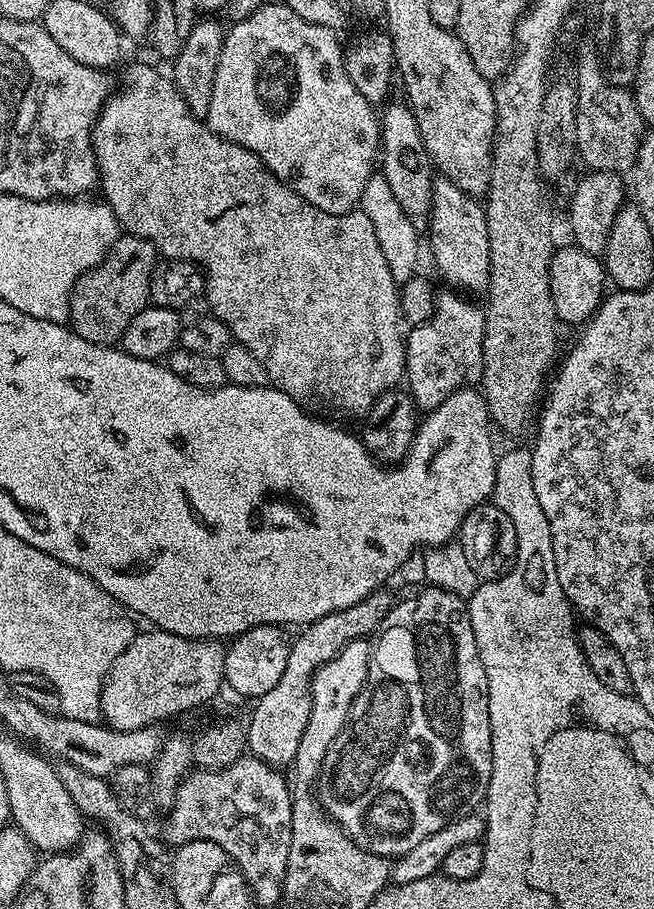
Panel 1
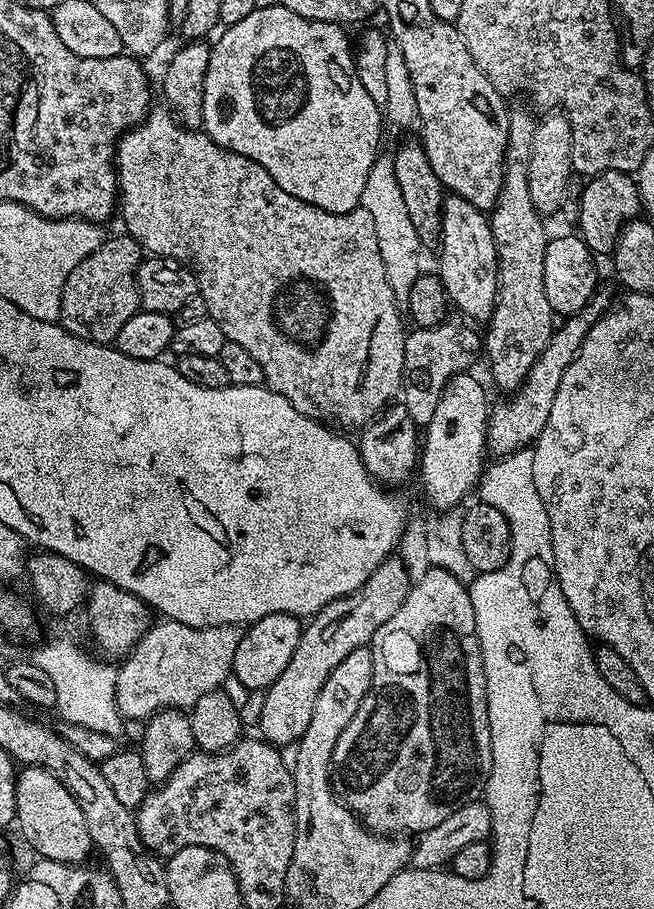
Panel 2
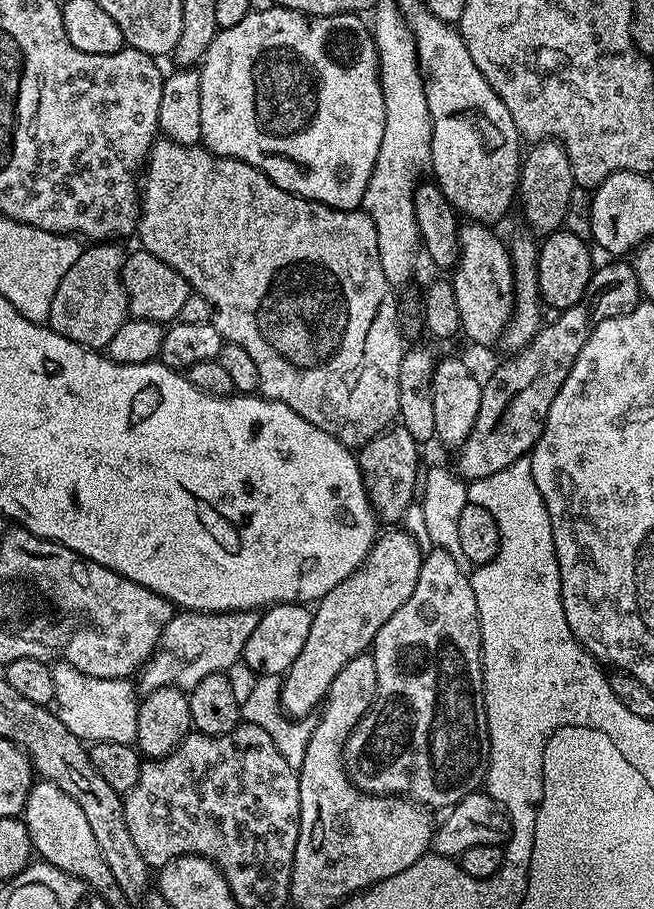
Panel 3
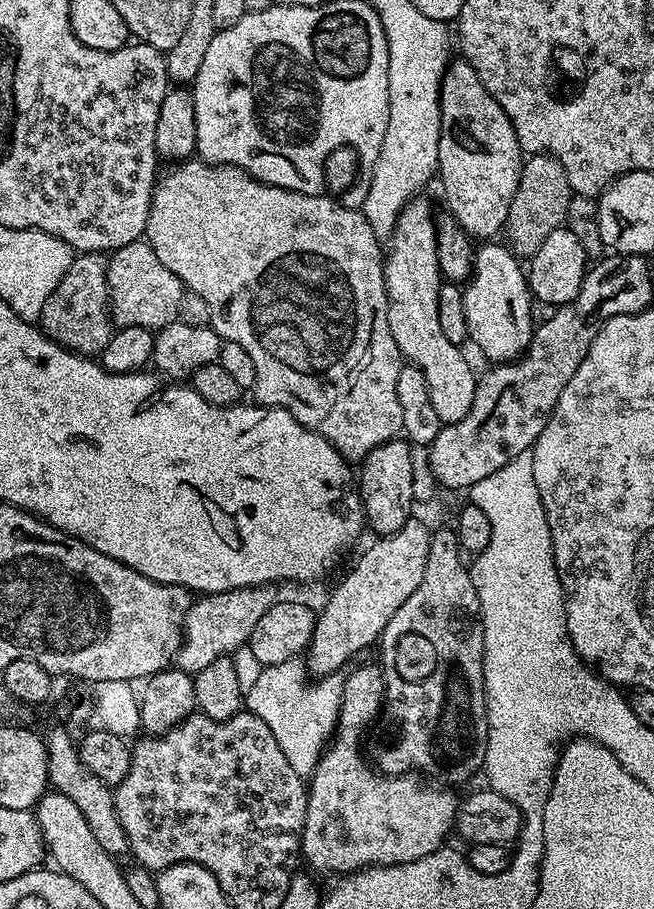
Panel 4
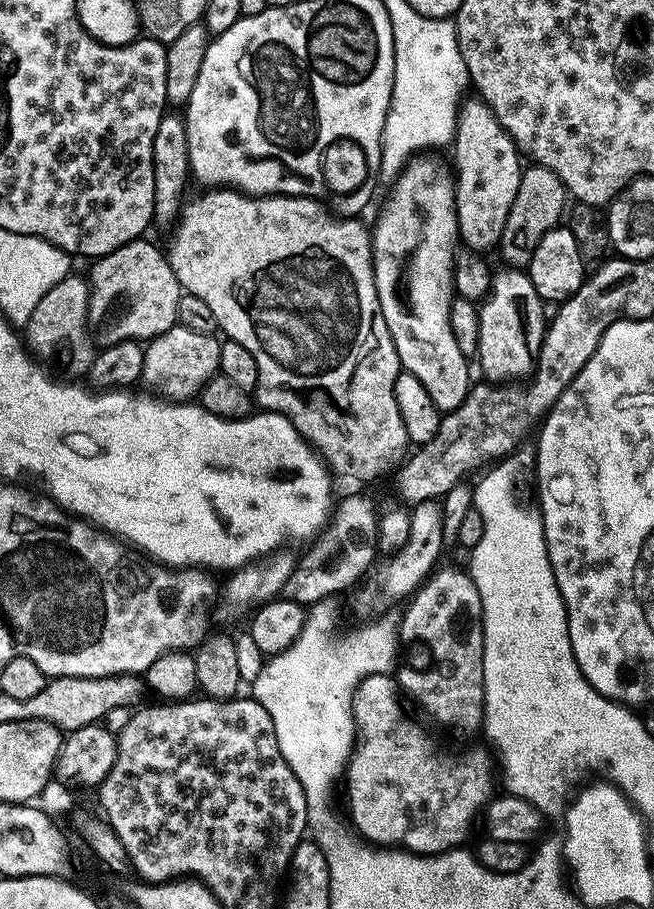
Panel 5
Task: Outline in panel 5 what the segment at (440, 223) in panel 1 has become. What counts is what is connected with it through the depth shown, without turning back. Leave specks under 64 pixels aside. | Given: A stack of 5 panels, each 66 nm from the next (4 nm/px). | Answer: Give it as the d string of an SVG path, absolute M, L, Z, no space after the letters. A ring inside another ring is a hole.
M504 271L508 272L495 273L488 294L479 305L480 337L476 351L481 370L492 382L527 377L538 352L537 346L543 342L546 331L546 304L536 295L536 288L528 279L527 271Z

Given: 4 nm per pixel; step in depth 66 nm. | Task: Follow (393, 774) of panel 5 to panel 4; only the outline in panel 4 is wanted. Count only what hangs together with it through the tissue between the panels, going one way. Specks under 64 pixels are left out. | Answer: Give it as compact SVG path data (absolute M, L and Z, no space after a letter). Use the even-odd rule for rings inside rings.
M375 663L372 664L364 664L354 669L348 677L343 677L335 733L320 753L320 761L306 784L308 805L300 847L303 863L308 863L307 867L313 873L351 874L373 866L385 868L391 864L414 862L418 858L426 858L431 852L441 851L445 847L444 839L453 835L456 826L458 796L452 793L455 791L445 790L416 774L385 776L373 770L362 755L360 732L371 726L372 719L375 716L377 719L384 707L384 674Z

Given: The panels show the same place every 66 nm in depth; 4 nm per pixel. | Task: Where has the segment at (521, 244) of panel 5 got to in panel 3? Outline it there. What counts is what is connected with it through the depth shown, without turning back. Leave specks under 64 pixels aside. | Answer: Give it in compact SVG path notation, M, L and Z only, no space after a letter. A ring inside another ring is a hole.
M541 140L523 153L518 185L519 203L524 203L524 220L533 228L533 233L555 232L563 225L570 202L572 189L577 187L574 174L570 170L570 158L561 144L555 140Z

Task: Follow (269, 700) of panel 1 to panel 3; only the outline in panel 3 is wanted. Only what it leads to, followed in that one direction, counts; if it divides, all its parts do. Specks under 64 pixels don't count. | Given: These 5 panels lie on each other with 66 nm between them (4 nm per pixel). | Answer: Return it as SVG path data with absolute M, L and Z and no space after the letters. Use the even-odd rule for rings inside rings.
M400 530L377 535L376 545L364 559L364 565L350 578L338 582L338 586L315 605L306 643L282 677L280 706L285 716L311 717L323 705L330 682L338 678L342 666L365 655L375 644L378 630L382 630L382 626L406 606L406 598L414 594L424 556L410 533L396 531Z

